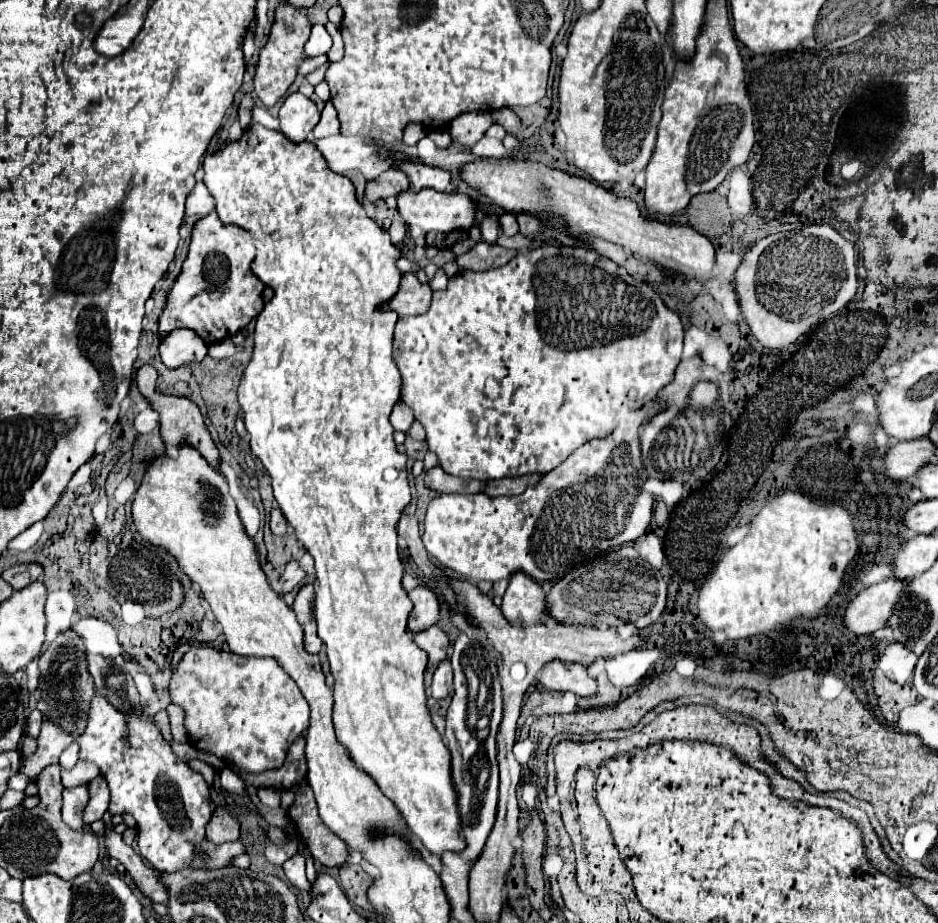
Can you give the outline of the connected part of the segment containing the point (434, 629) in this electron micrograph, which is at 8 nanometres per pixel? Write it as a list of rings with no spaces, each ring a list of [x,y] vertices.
[[[430,626],[428,630],[416,632],[416,634],[412,634],[412,638],[428,654],[428,664],[426,664],[426,672],[424,672],[424,684],[428,688],[436,666],[446,658],[446,648],[450,642],[448,642],[448,636],[438,626]]]

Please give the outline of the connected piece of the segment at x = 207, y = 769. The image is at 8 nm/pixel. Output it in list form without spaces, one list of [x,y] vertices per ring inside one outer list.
[[[190,760],[188,764],[190,764],[196,772],[200,772],[200,774],[208,780],[210,786],[214,784],[214,768],[212,768],[208,762],[202,762],[202,760]]]

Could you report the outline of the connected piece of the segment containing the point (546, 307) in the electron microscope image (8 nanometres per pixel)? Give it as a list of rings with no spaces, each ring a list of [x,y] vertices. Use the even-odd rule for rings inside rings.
[[[538,246],[528,252],[518,252],[508,264],[484,272],[458,272],[448,280],[446,290],[432,294],[428,312],[420,316],[400,318],[394,328],[392,358],[402,374],[400,400],[414,410],[414,418],[426,430],[426,444],[438,456],[440,466],[454,476],[474,480],[496,480],[506,476],[546,474],[562,464],[576,448],[592,438],[608,436],[624,412],[638,410],[652,402],[658,392],[674,380],[674,370],[680,364],[684,342],[684,328],[680,316],[664,306],[660,296],[640,278],[634,278],[626,268],[614,264],[588,248],[574,246]]]

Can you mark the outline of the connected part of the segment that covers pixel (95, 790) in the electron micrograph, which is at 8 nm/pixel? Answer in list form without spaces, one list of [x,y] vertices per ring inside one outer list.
[[[98,776],[90,782],[90,800],[84,812],[84,824],[92,824],[94,820],[100,820],[110,804],[110,792],[104,776]]]

